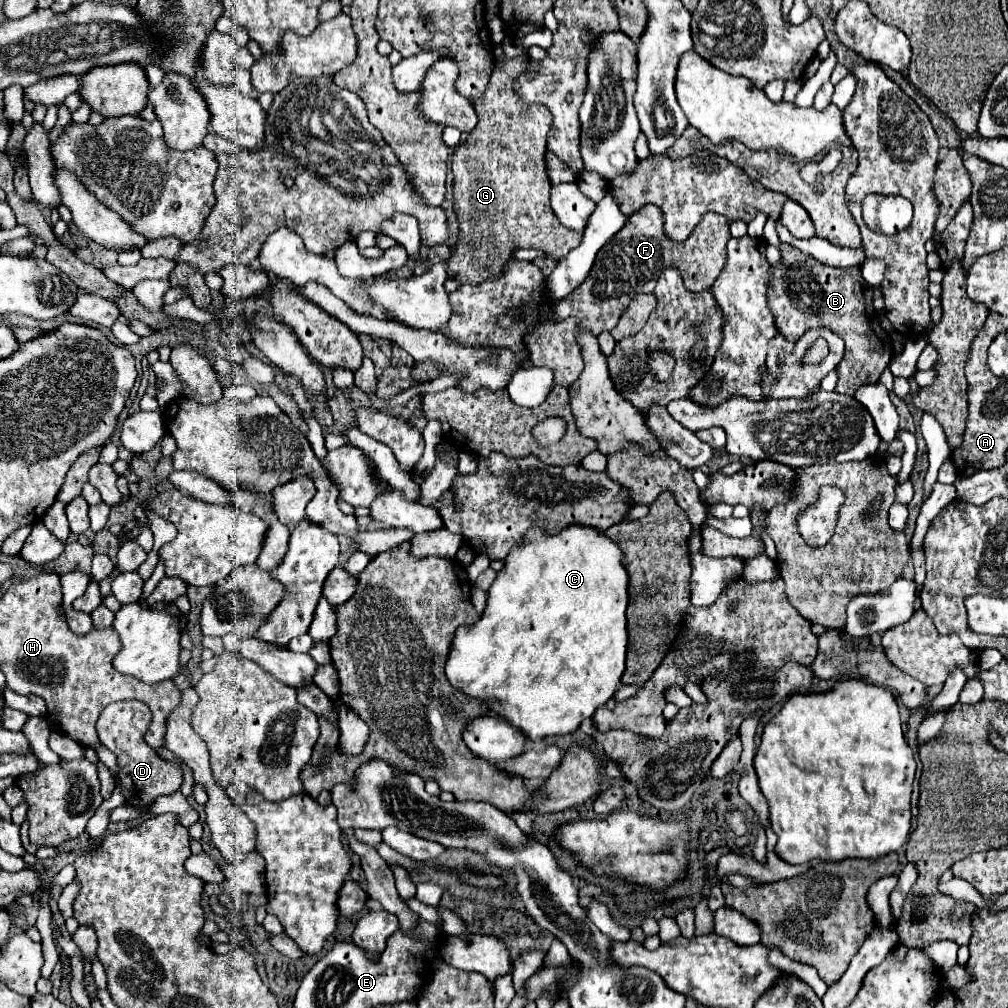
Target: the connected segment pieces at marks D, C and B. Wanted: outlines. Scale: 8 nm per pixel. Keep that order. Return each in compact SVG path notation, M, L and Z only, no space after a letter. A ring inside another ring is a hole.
M120 701L120 703L108 705L96 723L96 729L104 747L108 747L112 753L118 755L120 781L124 787L124 795L126 795L126 801L134 807L150 805L156 797L170 795L182 785L182 771L174 763L158 757L158 753L144 739L150 719L152 719L152 713L148 711L144 703Z
M570 525L552 535L540 527L532 527L524 535L524 541L508 553L506 561L504 561L504 569L498 573L496 581L488 589L488 603L486 603L486 609L484 609L480 621L472 627L460 627L460 631L456 631L456 639L452 641L452 651L450 651L448 663L446 663L448 681L456 689L464 691L466 695L480 697L480 699L492 703L492 711L496 715L502 715L504 719L508 719L514 727L518 727L532 741L552 737L552 735L574 733L584 719L592 717L594 711L616 693L620 679L624 675L626 651L628 651L628 629L626 629L626 609L630 603L628 583L630 583L630 579L628 579L628 571L624 567L624 551L612 539L608 539L604 533L596 531L594 527Z
M782 243L780 249L782 265L780 269L774 269L772 291L768 293L776 327L792 341L796 341L808 327L832 327L832 331L846 343L846 359L838 365L840 379L836 391L854 395L858 387L876 383L892 361L894 349L888 333L880 327L878 317L874 317L872 289L866 281L862 285L860 267L830 267L786 243Z

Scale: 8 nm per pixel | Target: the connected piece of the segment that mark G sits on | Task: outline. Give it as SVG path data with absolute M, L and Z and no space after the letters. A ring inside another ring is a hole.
M534 45L528 55L504 61L494 69L484 103L474 107L478 125L452 155L454 209L460 221L460 239L456 253L448 259L448 293L464 283L476 285L496 277L518 247L536 247L560 261L580 245L582 235L564 227L550 207L550 179L544 155L552 113L540 103L526 103L514 89L516 77L528 67L528 57L546 59L546 49Z

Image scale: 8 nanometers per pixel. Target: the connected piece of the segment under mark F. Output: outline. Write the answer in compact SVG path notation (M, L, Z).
M644 205L630 215L628 223L600 249L596 263L586 281L554 307L554 323L540 325L528 333L526 345L534 367L548 367L554 373L554 385L570 387L582 373L584 363L576 345L576 331L590 329L594 335L610 331L628 303L638 293L652 293L664 269L676 267L684 285L692 293L710 289L726 263L726 243L730 239L730 221L720 213L704 213L686 241L672 241L664 233L664 213L656 205Z

